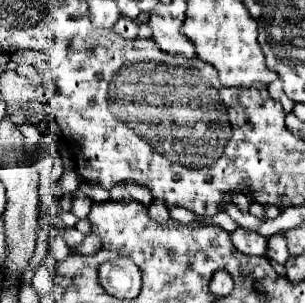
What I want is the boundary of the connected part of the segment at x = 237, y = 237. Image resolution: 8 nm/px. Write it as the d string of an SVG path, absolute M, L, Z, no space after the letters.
M237 228L231 232L231 240L233 240L233 246L239 250L239 252L245 252L245 254L255 254L255 256L265 256L265 250L267 250L267 238L253 232L253 230L247 230L247 228Z

